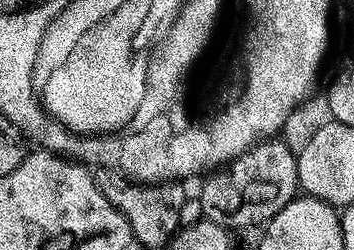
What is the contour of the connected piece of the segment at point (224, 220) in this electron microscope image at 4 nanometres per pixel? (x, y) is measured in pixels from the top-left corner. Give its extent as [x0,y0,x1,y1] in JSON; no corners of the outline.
[199,140,298,232]

